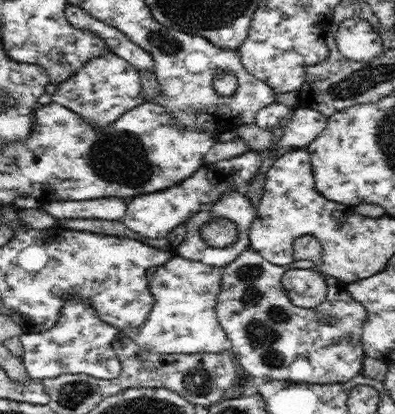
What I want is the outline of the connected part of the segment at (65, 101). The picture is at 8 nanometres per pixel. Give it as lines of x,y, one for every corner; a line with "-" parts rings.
112,51
86,61
74,75
58,84
51,96
52,102
68,107
92,126
107,126
124,112
146,102
140,72

